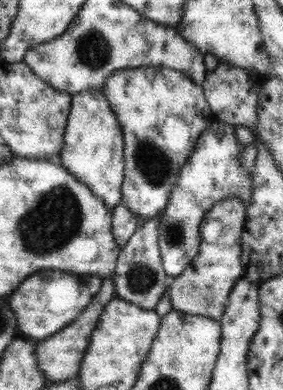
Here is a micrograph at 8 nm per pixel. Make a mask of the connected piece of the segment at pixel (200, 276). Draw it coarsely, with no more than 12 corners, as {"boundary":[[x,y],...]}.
{"boundary":[[215,203],[199,252],[168,288],[172,308],[220,322],[242,277],[247,207]]}

